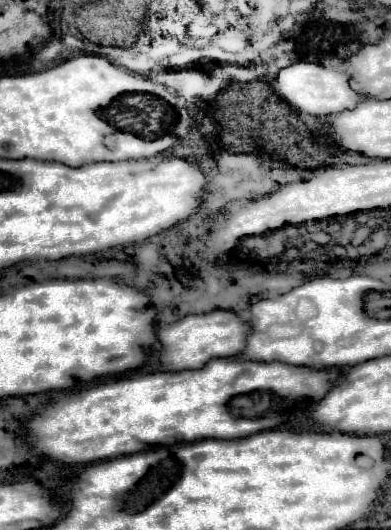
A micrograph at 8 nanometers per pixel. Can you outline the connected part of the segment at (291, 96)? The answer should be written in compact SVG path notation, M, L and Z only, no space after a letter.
M295 62L277 74L275 92L299 112L305 112L311 116L329 116L343 110L353 110L357 104L367 100L365 94L349 86L349 80L351 76L339 68L325 68L315 62Z

